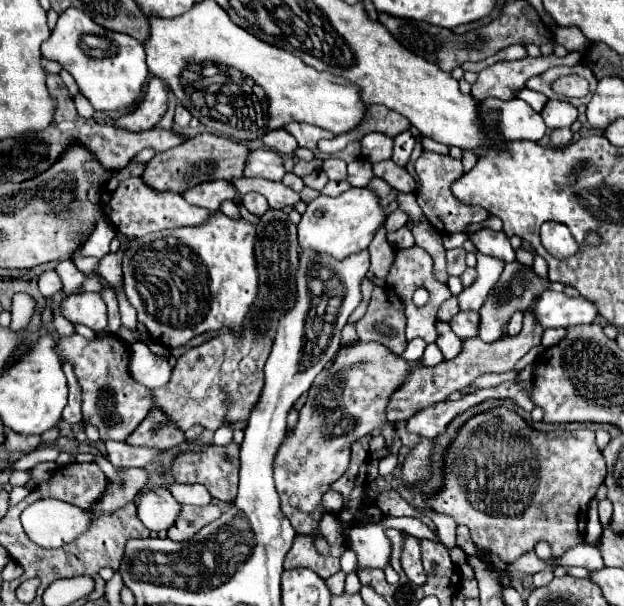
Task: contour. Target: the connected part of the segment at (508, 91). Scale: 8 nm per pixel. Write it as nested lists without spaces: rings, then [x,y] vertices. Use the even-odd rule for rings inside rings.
[[[570,52],[566,58],[558,58],[554,54],[540,58],[522,58],[516,62],[496,62],[494,66],[484,68],[478,74],[478,80],[472,84],[472,94],[478,100],[484,98],[500,98],[512,100],[526,84],[528,78],[546,72],[552,66],[574,66],[580,62],[578,52]]]

